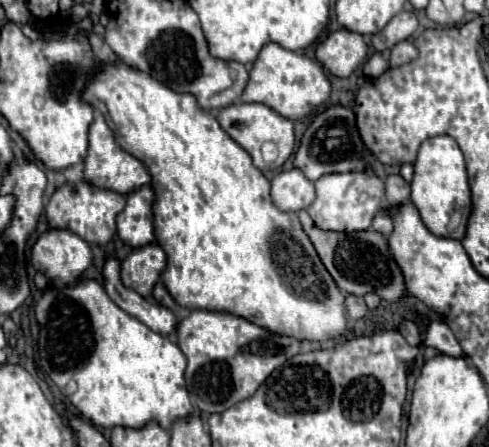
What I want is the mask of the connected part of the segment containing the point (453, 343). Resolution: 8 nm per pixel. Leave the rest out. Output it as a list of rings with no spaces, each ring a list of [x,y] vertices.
[[[432,321],[426,333],[426,345],[438,349],[444,355],[464,355],[460,343],[456,341],[452,329],[446,323]]]

